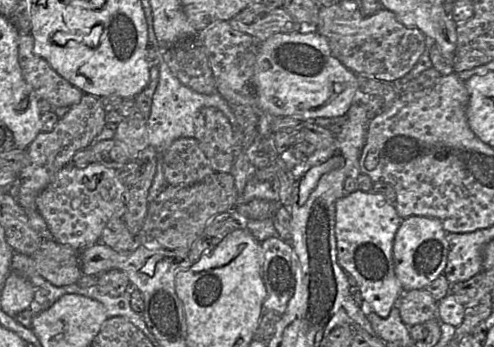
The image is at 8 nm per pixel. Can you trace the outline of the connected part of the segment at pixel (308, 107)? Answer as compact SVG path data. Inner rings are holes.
M317 31L275 33L259 43L258 53L254 66L254 89L257 97L257 108L274 117L292 116L301 120L315 120L316 118L333 118L346 114L357 95L357 74L349 70L334 54L328 40Z

